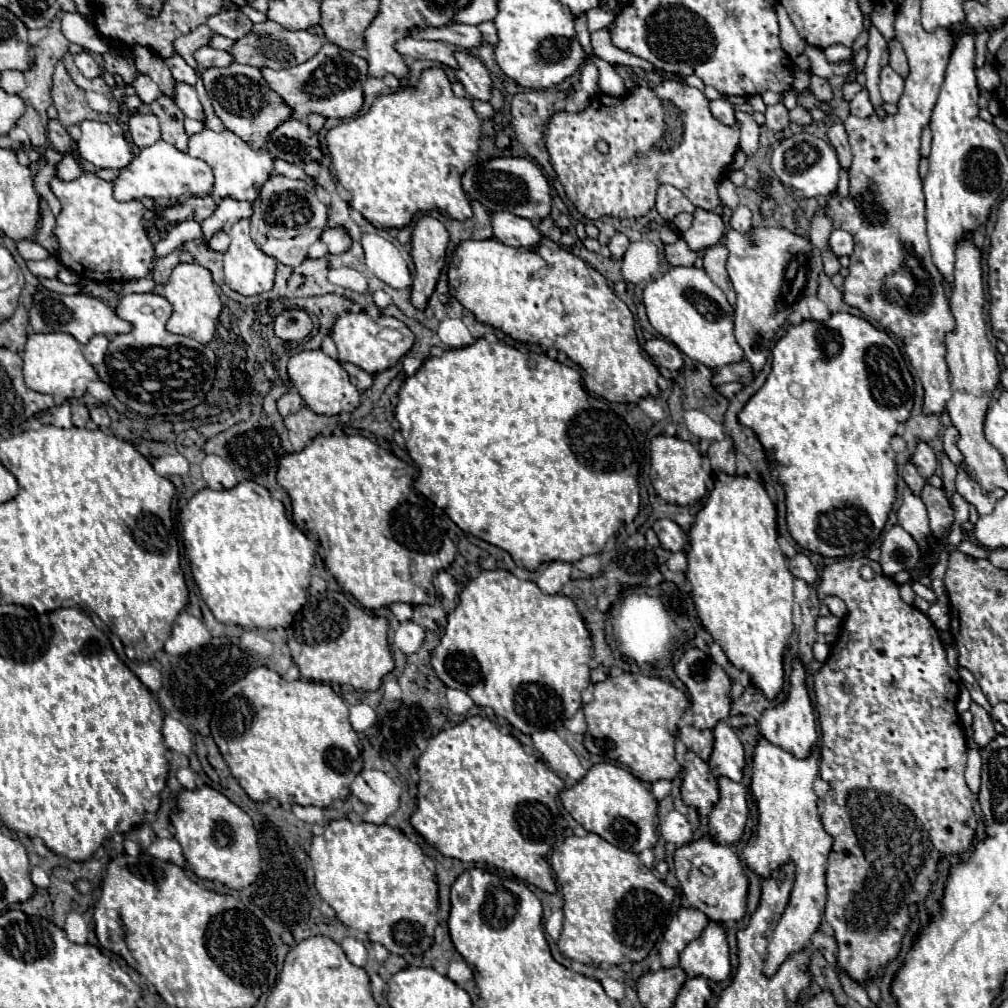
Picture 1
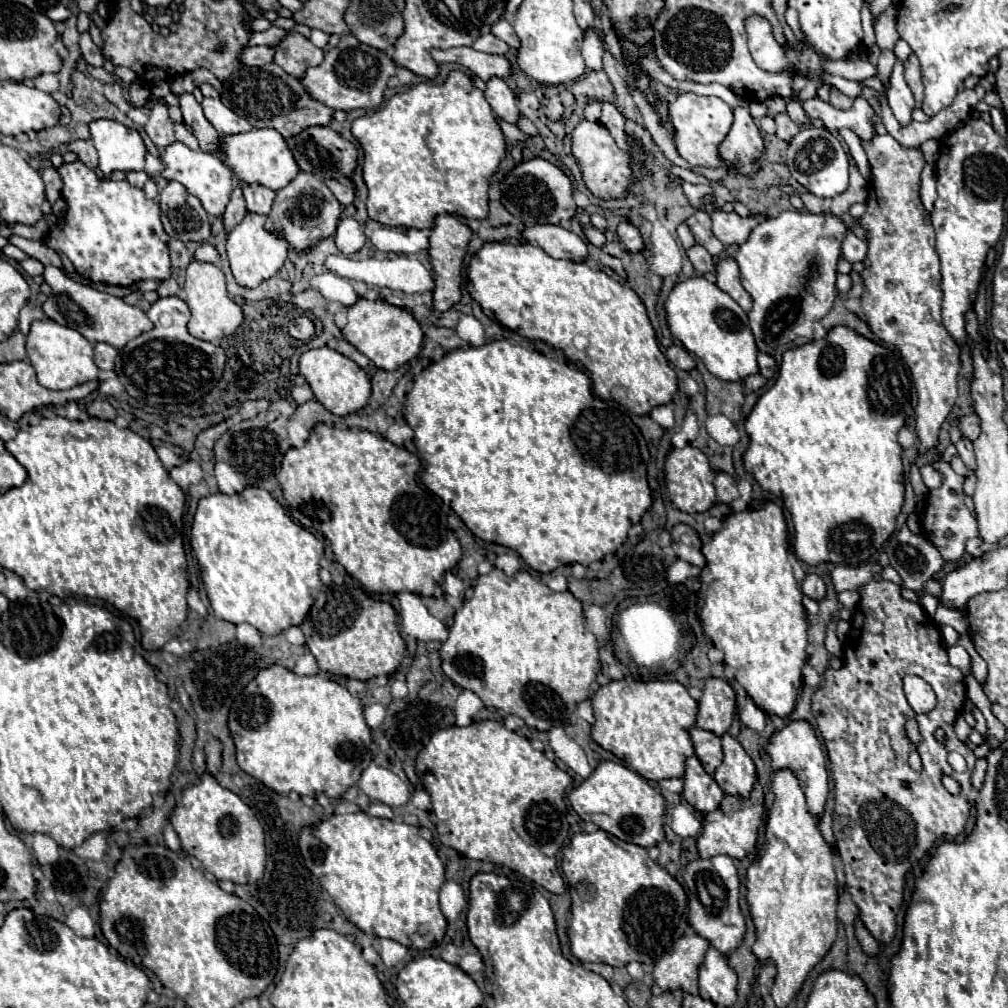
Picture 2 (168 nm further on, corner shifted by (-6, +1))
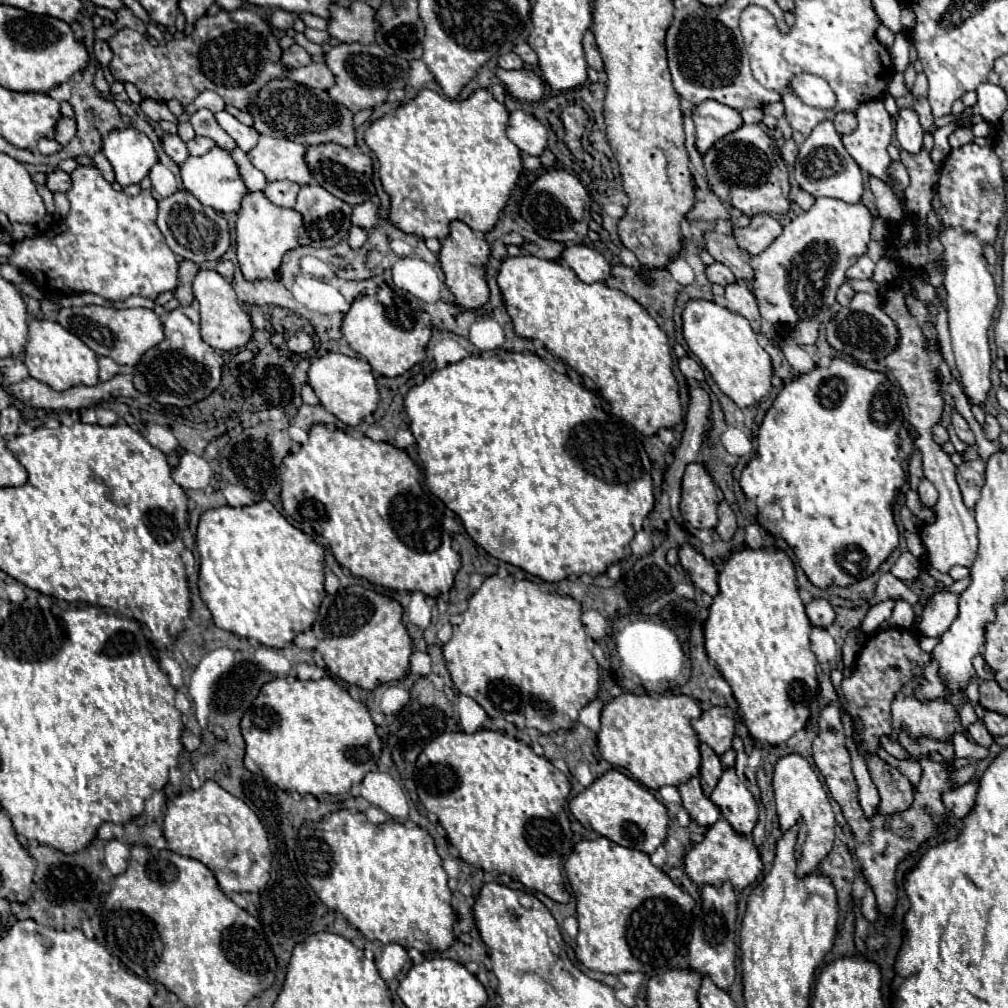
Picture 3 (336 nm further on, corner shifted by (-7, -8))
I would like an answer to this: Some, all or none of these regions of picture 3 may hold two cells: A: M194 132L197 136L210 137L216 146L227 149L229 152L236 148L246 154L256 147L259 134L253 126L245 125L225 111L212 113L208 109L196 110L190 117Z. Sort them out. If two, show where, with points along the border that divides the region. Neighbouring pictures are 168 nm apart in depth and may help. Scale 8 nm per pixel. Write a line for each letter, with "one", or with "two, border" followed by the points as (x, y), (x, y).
A: two, border (215, 113), (214, 116), (219, 126), (238, 147)

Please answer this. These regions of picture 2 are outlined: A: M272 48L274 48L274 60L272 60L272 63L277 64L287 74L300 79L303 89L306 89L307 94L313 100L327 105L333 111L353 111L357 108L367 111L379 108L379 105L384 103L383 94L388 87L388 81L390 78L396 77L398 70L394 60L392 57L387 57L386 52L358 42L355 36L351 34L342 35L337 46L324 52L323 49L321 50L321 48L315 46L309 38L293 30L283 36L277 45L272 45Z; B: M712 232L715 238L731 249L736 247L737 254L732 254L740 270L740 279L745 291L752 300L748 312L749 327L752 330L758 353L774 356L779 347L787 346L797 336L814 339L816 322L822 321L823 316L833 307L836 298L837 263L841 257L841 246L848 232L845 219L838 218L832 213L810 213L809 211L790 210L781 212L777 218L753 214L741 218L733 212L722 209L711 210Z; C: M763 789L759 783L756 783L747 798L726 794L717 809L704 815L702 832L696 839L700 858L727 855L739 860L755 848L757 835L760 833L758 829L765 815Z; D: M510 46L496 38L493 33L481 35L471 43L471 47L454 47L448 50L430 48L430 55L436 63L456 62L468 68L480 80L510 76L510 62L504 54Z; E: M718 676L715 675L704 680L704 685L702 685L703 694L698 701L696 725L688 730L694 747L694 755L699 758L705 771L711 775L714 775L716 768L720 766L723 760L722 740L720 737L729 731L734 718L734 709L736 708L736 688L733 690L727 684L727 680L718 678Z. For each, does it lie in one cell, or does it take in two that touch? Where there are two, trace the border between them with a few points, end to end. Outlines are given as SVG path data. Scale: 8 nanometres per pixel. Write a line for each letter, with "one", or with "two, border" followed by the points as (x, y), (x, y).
A: two, border (324, 52), (322, 60), (316, 65), (310, 66), (300, 78)
B: two, border (766, 217), (749, 233), (746, 240), (736, 247)
C: one
D: two, border (470, 47), (486, 53), (503, 55)
E: two, border (695, 725), (712, 731), (719, 737)

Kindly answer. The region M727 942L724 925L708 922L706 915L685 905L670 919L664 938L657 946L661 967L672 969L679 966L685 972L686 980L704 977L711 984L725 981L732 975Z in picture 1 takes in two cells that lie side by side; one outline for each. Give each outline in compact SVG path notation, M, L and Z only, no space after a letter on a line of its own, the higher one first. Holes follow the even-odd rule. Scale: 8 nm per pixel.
M687 905L680 908L670 919L664 938L657 946L661 967L672 969L680 965L681 952L685 947L699 939L707 927L707 916Z
M708 922L701 937L691 941L681 952L680 965L678 966L685 972L686 980L694 977L704 977L705 980L713 984L731 977L732 965L730 964L730 951L727 942L724 925Z

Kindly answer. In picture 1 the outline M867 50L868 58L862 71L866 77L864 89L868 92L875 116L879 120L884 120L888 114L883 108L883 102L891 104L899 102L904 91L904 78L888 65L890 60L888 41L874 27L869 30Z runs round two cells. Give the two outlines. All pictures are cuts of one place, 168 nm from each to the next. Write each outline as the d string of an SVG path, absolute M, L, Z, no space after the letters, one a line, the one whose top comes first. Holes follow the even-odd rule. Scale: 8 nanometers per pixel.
M872 27L869 30L869 39L867 41L868 58L862 71L866 77L864 89L868 92L869 99L874 108L874 114L879 120L884 120L888 114L883 108L883 99L879 90L879 80L881 70L888 65L890 52L888 41L883 38L878 29Z
M886 65L880 73L879 90L884 103L897 104L903 95L904 78Z

